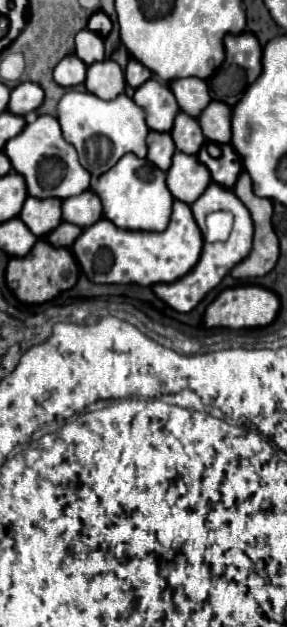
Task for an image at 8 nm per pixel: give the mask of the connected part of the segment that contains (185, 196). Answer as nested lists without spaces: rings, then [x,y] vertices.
[[[175,152],[173,164],[167,170],[167,188],[175,200],[193,204],[193,200],[201,196],[209,182],[211,182],[209,170],[195,156]]]

